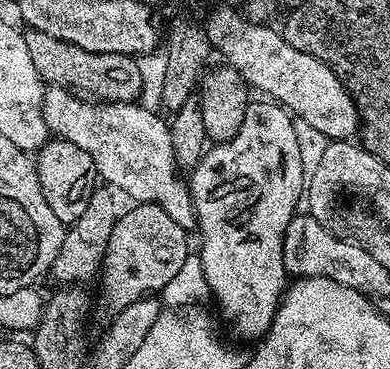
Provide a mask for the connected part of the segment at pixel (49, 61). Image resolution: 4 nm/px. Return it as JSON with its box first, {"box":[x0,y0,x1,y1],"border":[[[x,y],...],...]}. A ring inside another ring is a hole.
{"box":[24,29,139,90],"border":[[[27,29],[24,37],[28,44],[28,53],[35,64],[36,72],[45,83],[60,88],[78,88],[74,86],[95,86],[102,90],[105,86],[114,86],[117,82],[139,81],[138,63],[126,54],[97,54],[88,52],[79,46],[62,42],[59,38],[48,36],[39,30]]]}

